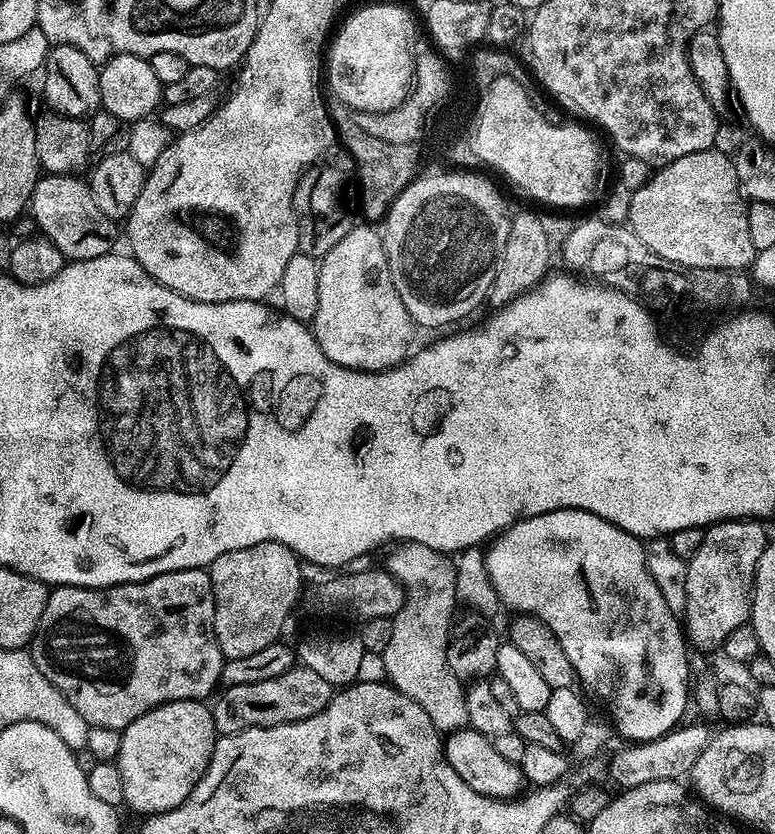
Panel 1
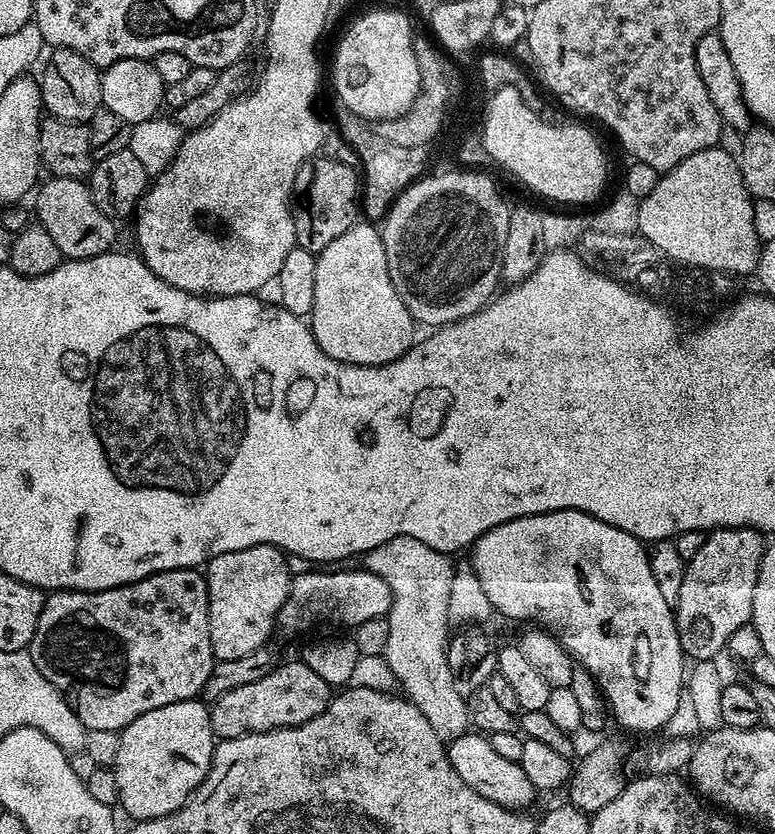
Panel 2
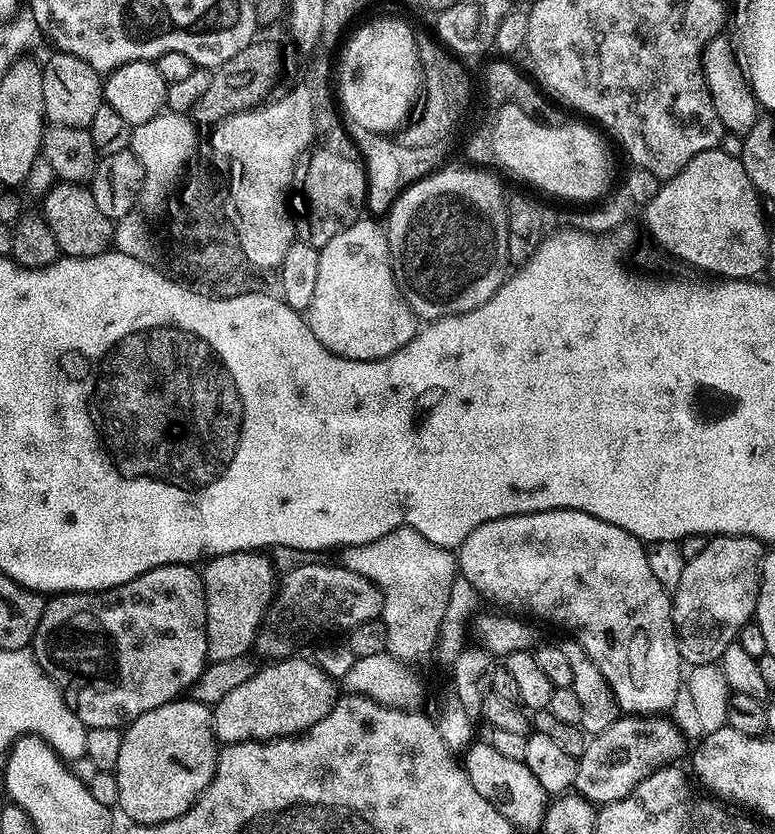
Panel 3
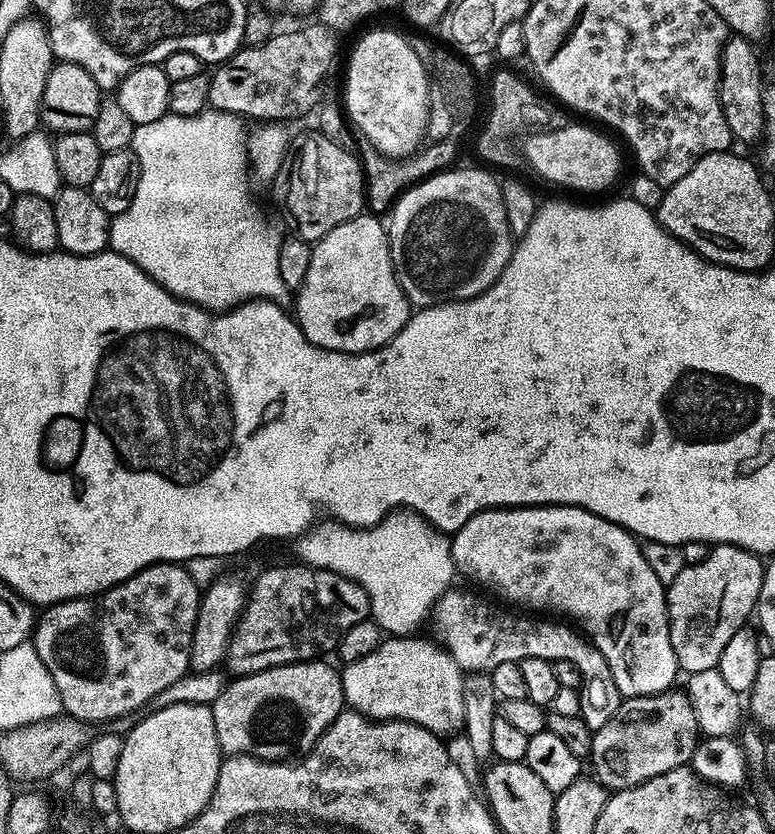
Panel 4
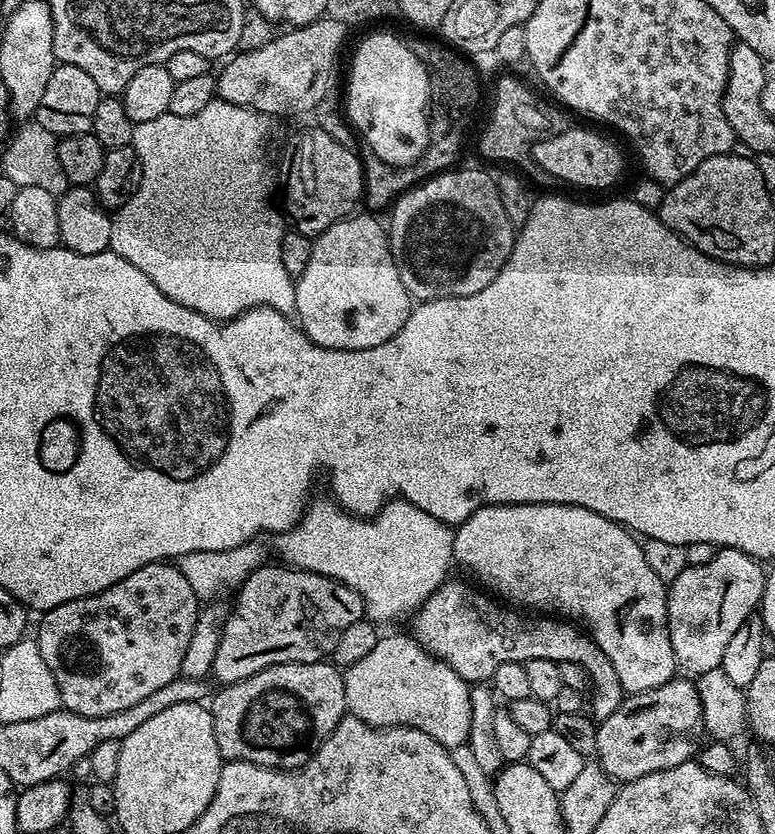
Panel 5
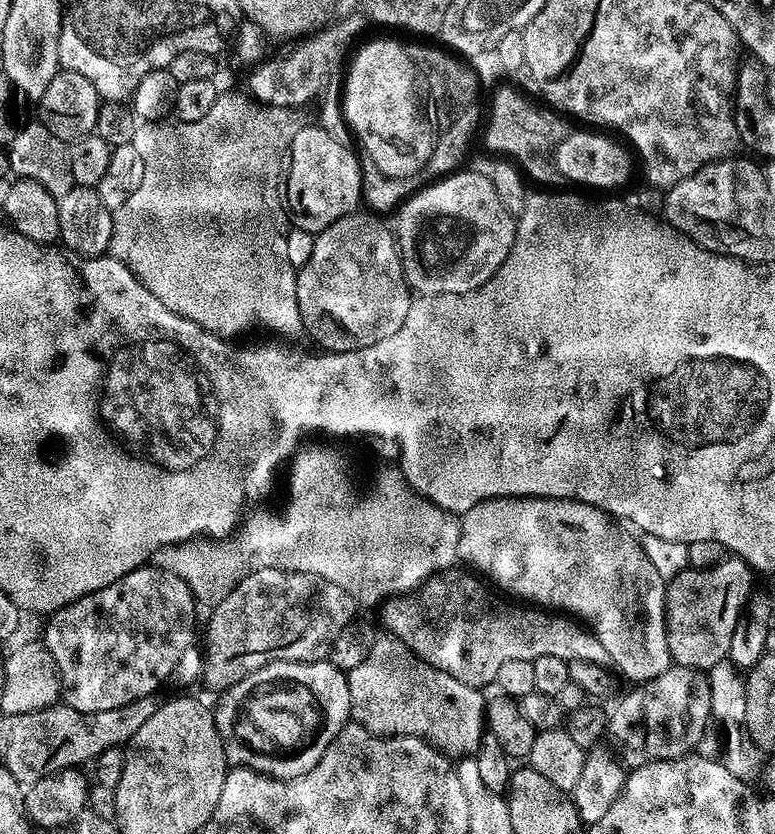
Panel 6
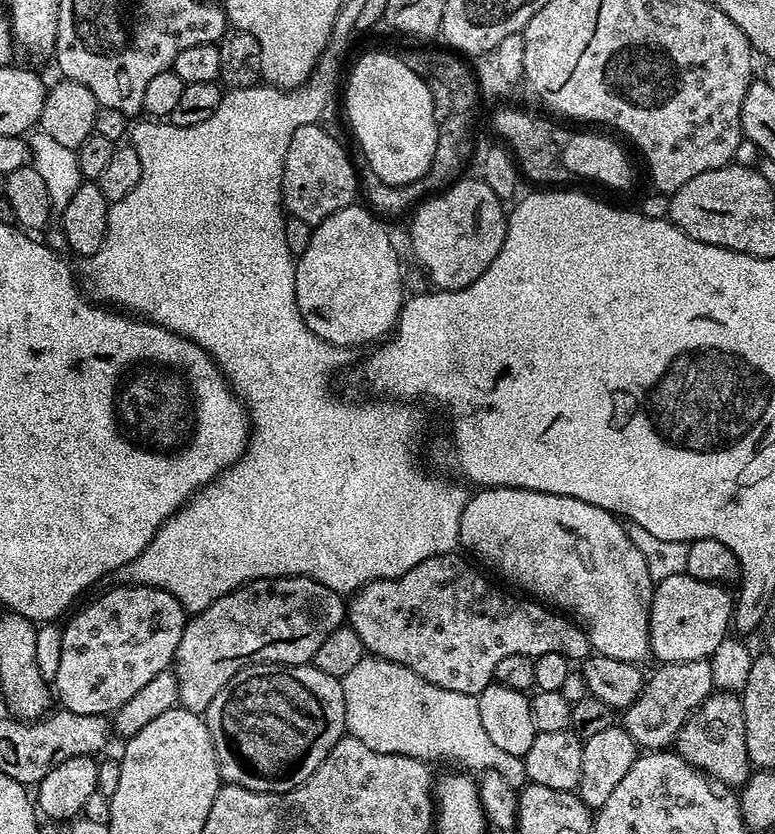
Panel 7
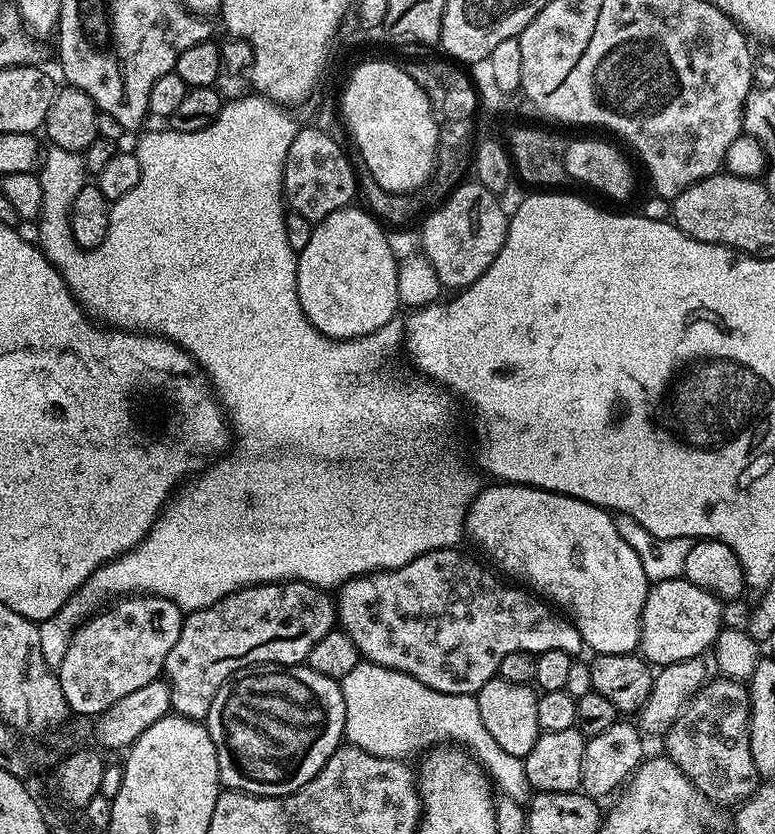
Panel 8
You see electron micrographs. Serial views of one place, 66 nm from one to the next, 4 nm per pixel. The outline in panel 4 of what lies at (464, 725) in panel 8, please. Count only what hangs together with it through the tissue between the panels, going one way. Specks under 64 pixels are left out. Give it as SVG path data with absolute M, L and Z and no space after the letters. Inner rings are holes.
M384 638L378 650L358 662L344 664L340 681L344 687L344 703L351 711L361 712L372 720L409 720L437 734L456 734L464 727L463 682L465 673L454 662L452 653L439 643L428 648L428 638Z

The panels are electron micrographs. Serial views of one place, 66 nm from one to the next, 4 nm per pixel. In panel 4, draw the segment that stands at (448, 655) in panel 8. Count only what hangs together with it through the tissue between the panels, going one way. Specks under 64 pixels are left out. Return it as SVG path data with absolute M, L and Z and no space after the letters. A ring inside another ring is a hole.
M449 590L440 597L434 609L434 620L440 627L440 632L444 635L442 639L443 647L452 653L454 662L465 673L487 673L494 666L502 666L502 662L514 662L519 664L526 658L542 658L543 660L565 660L576 667L580 673L582 681L582 715L586 726L590 731L597 732L614 714L620 709L622 697L618 686L614 682L614 676L610 674L608 663L596 647L589 642L575 627L569 626L564 622L553 622L548 618L532 618L536 620L527 620L524 616L515 616L512 612L503 612L502 609L492 609L484 600L479 600L476 596L471 596L468 592L456 592Z

